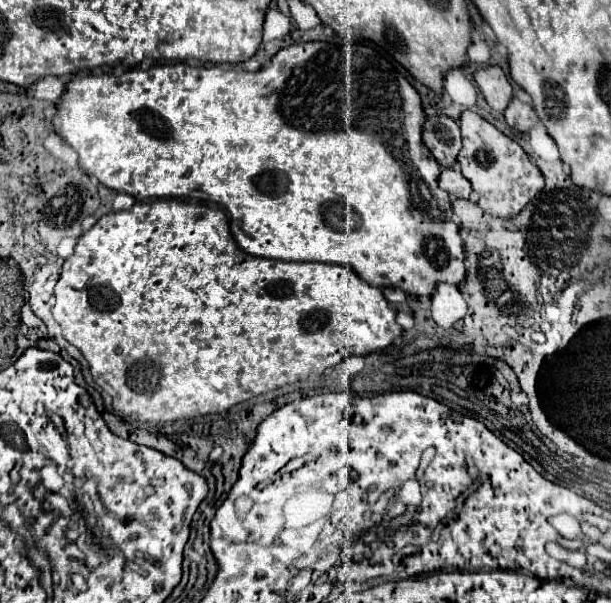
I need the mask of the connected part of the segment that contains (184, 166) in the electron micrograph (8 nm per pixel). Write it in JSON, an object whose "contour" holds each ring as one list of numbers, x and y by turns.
{"contour":[[303,42,281,48,271,64,265,64,257,72,245,70,223,70,213,68,193,68,183,62,151,66,147,70,131,70,119,76,115,74,77,74,65,86,61,100,55,104,55,114,51,118,55,134,59,134,77,154,79,166,99,184,113,192,125,192,135,200,145,200,149,196,157,198,197,198,225,204,230,219,231,233,239,248,247,254,263,258,279,258,293,262,327,262,351,266,365,282,385,288,401,288,413,296,431,296,437,282,459,284,465,278,463,266,463,242,459,238,459,226,453,222,451,200,445,190,437,186,437,176,441,166,433,160,433,154,425,148,421,140,421,120,425,120,421,98,411,82,395,70,385,54,377,48,361,42,349,44,329,44,329,42]]}

